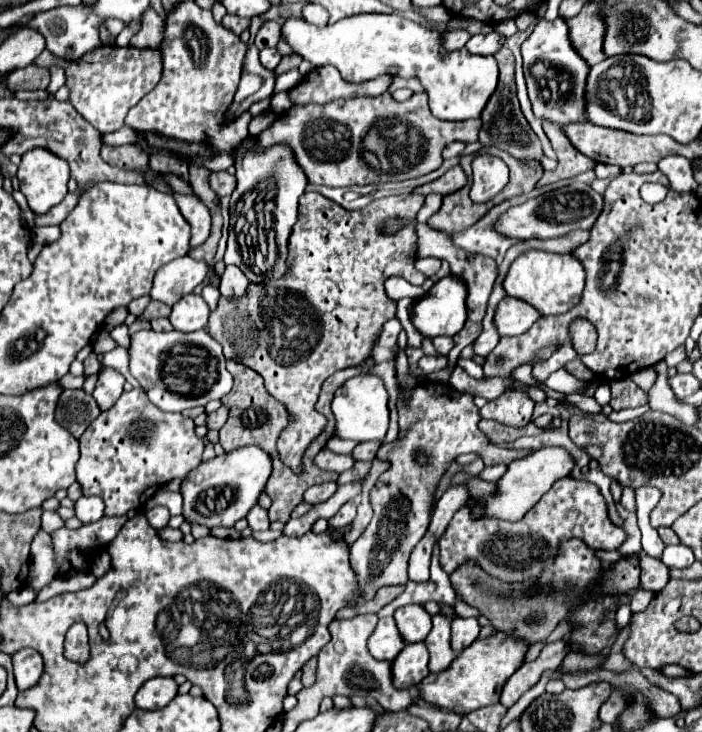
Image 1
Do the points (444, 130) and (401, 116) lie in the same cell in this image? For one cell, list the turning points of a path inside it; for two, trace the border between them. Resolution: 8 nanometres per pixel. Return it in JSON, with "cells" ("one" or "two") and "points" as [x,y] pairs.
{"cells":"one","points":[[444,128]]}

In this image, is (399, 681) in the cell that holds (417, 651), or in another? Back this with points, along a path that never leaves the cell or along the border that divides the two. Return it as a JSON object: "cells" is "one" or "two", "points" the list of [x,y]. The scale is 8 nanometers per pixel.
{"cells":"one","points":[[402,663]]}

